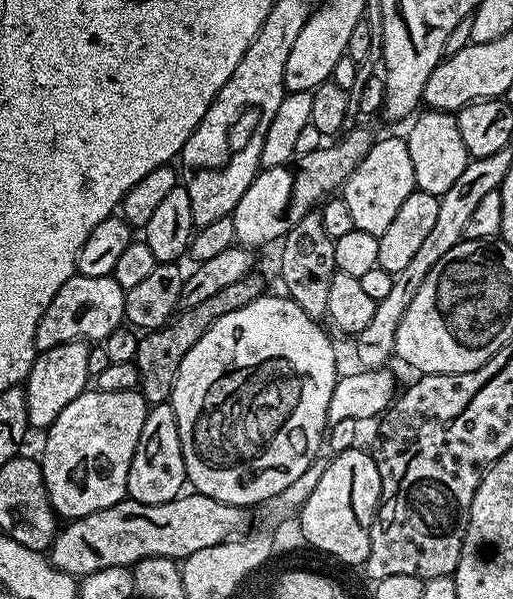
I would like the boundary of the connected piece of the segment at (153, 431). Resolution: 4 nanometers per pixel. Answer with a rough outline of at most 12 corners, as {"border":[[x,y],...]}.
{"border":[[172,405],[149,406],[127,495],[163,504],[186,489]]}

